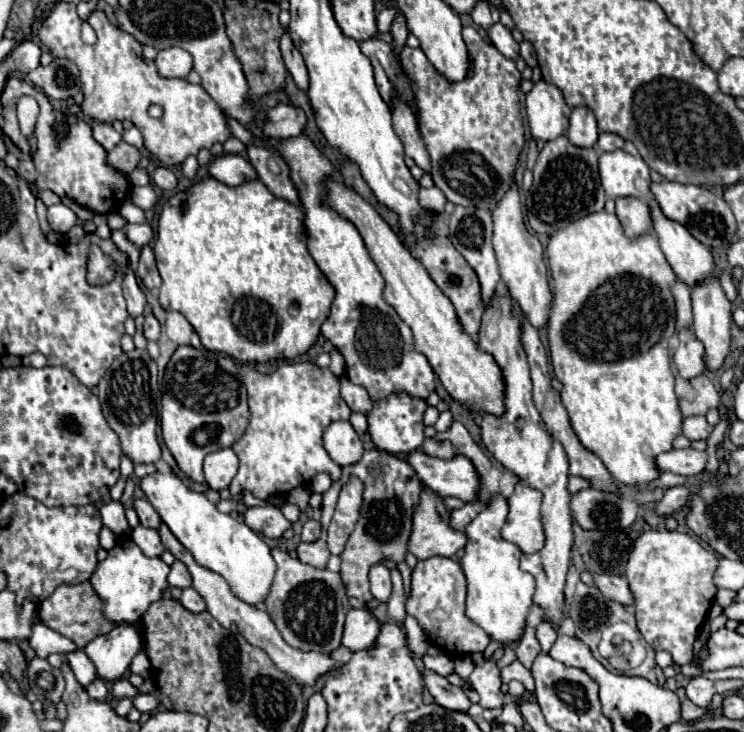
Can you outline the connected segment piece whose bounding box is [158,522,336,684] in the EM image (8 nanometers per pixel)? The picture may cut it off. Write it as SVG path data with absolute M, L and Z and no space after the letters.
M164 522L160 524L158 534L160 534L160 540L162 540L162 544L166 546L166 550L170 550L180 562L186 564L186 568L188 568L188 572L192 574L192 580L194 580L192 586L194 586L194 588L200 592L200 596L204 598L208 612L210 612L224 628L228 628L228 630L232 630L232 624L234 624L234 628L236 628L252 646L262 648L262 650L272 658L272 662L276 664L278 670L282 670L282 672L286 672L288 676L292 676L298 684L314 684L320 674L326 674L328 670L336 668L336 662L332 662L332 658L330 658L328 654L322 654L322 652L304 652L304 650L298 650L298 648L290 646L290 644L282 638L282 634L278 632L276 624L270 620L270 616L268 616L268 612L266 612L264 608L254 608L254 606L248 606L248 604L240 602L240 600L230 592L228 584L224 582L224 578L222 578L220 574L216 574L216 572L212 572L212 570L208 570L208 568L204 568L204 566L200 566L200 564L194 562L192 554L174 538L174 534L170 532L170 528L168 528Z

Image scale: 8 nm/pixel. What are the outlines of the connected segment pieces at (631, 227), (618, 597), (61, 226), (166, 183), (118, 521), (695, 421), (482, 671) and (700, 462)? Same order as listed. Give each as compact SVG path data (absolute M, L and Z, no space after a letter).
M618 198L616 216L628 238L640 238L652 228L650 206L646 202L640 202L640 198Z
M594 572L592 578L594 578L596 588L606 598L612 598L612 600L616 600L620 604L630 604L632 602L632 592L628 590L626 578L622 578L622 576L610 576L610 574L604 574L604 572Z
M54 204L48 208L48 224L58 234L70 232L70 228L76 226L76 220L76 214L64 204Z
M164 166L156 168L150 174L150 178L152 178L152 184L158 186L158 188L162 188L162 190L172 190L176 186L176 176L168 168L164 168Z
M108 502L100 508L100 514L102 514L102 524L106 528L110 528L116 536L122 536L130 526L126 522L126 516L124 516L124 508L120 502Z
M688 416L682 422L682 434L688 440L706 440L712 432L712 426L706 422L704 416Z
M494 660L484 662L482 666L476 666L470 676L472 686L480 694L480 706L482 708L500 708L504 704L504 694L500 692L500 668Z
M692 448L686 450L668 450L656 456L656 468L660 472L672 472L682 476L696 476L706 466L706 452Z

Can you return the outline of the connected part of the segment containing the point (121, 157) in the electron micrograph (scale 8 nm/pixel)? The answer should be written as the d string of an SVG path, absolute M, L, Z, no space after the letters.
M120 140L116 146L114 146L114 150L110 150L108 152L108 164L114 168L114 170L118 170L118 172L122 172L122 174L130 174L134 168L136 168L136 164L138 164L138 160L140 160L140 152L134 148L134 146L130 146L128 142L124 142L124 140Z

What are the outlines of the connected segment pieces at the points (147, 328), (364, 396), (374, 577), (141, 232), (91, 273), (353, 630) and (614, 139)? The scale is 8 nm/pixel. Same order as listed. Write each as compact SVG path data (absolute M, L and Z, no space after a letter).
M146 312L144 316L144 336L146 340L158 340L160 336L160 322L154 318L152 312Z
M342 376L340 380L342 380L342 398L352 408L352 412L368 414L372 410L372 400L370 400L368 392L362 386L356 386L356 384L348 382L346 376Z
M376 564L370 568L370 590L378 602L388 602L392 582L390 582L390 570L384 564Z
M126 222L124 228L122 228L122 232L138 248L142 248L144 244L148 244L150 238L152 238L152 228L148 224L132 224L132 222Z
M92 246L90 252L92 254L90 254L90 260L88 260L88 280L92 284L106 284L106 282L110 282L114 272L110 270L108 256L104 256L98 246Z
M352 608L346 614L342 644L348 646L352 652L366 650L368 646L372 646L376 634L378 634L378 620L368 610Z
M602 132L600 138L598 138L598 148L600 148L602 152L618 150L618 148L622 148L622 146L624 146L624 140L622 140L620 136L616 136L616 134L606 134L606 132Z

